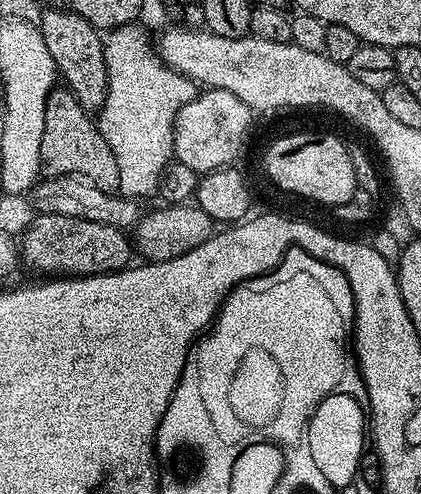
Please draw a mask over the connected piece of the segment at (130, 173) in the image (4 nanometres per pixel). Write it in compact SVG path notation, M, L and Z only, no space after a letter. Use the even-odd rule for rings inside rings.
M140 23L111 30L104 41L104 59L108 94L98 111L98 128L118 163L119 192L145 199L160 188L164 168L174 157L172 130L176 116L186 103L196 100L198 85L164 64Z

